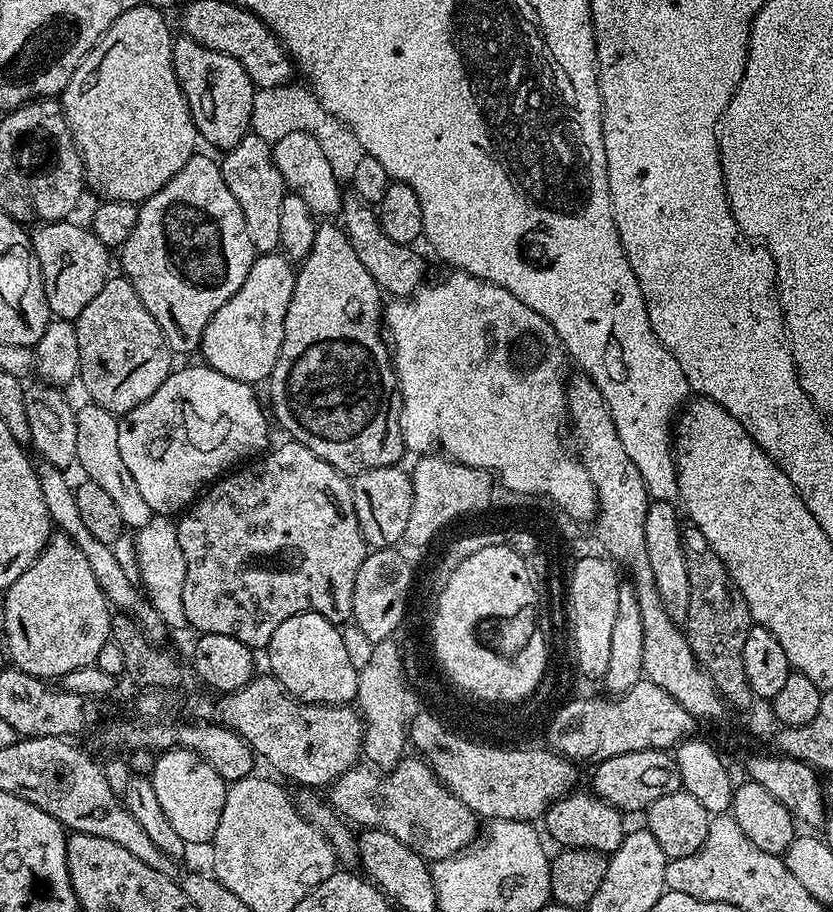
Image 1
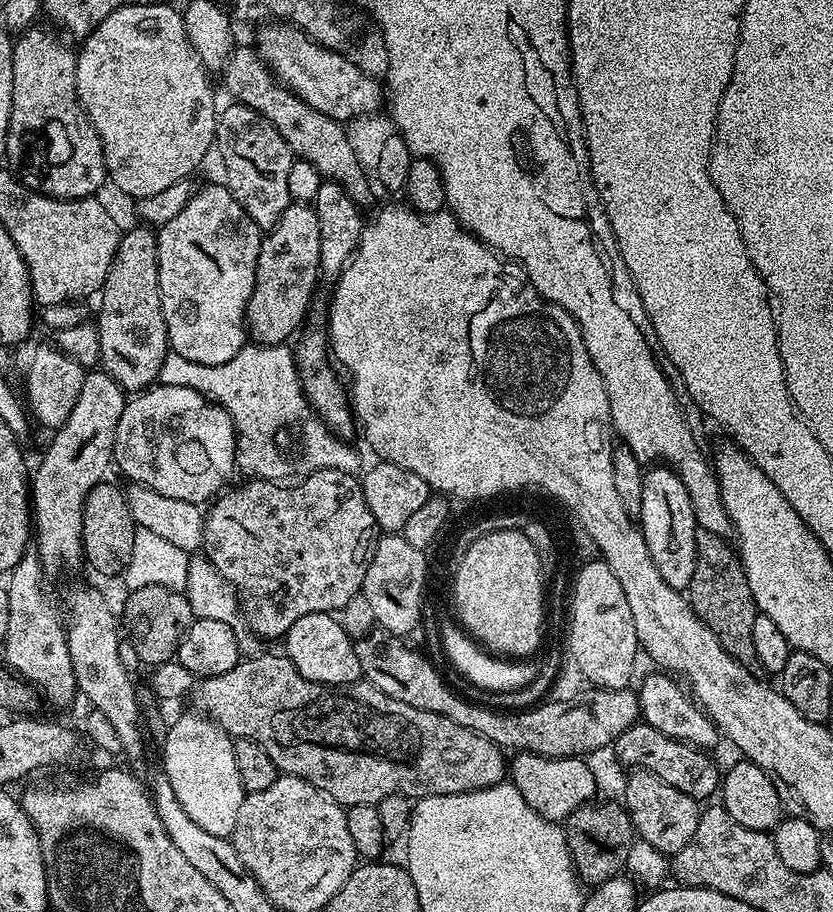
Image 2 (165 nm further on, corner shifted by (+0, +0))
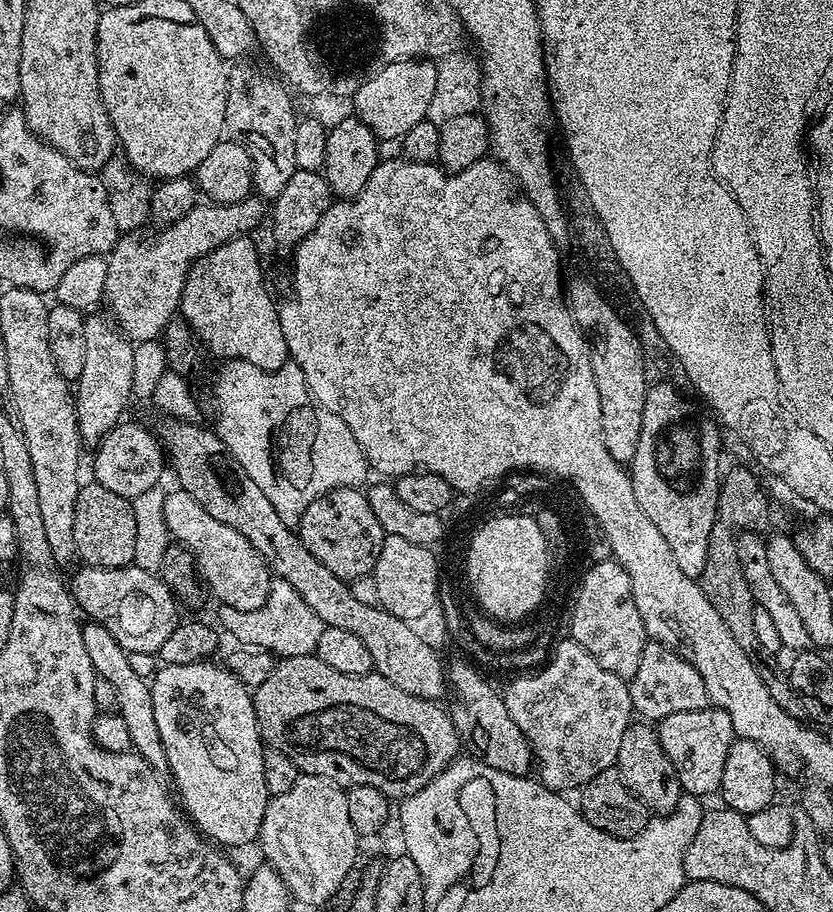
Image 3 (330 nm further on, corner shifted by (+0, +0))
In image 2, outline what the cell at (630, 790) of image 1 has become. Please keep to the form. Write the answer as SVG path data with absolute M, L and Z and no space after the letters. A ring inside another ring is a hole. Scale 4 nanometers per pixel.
M643 722L631 724L614 741L616 756L625 764L625 769L645 768L647 772L658 774L662 782L670 782L674 790L682 790L682 794L690 794L697 802L704 802L707 796L717 795L722 784L722 768L711 760L709 753L703 748L695 748L692 744L678 742L674 738L666 738L662 730L654 730L654 726Z

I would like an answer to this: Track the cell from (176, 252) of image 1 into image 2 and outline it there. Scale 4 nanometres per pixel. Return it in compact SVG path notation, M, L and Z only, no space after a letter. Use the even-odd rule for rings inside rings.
M220 182L208 184L205 188L197 187L186 206L182 206L170 222L159 225L156 232L158 286L171 351L182 358L190 358L190 362L202 362L202 366L222 366L222 362L230 362L230 358L244 348L246 313L252 291L256 289L261 239L262 230Z

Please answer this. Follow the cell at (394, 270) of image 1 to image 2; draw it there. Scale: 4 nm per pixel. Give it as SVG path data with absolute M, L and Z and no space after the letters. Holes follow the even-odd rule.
M233 47L228 61L222 69L224 75L224 88L232 95L231 99L237 104L250 106L255 112L260 112L282 134L288 143L293 157L310 162L320 172L324 180L332 180L341 184L350 194L350 198L359 206L366 205L368 200L369 173L359 164L358 158L348 137L345 125L339 120L332 120L326 114L314 110L293 94L288 87L268 70L267 64L255 47Z

